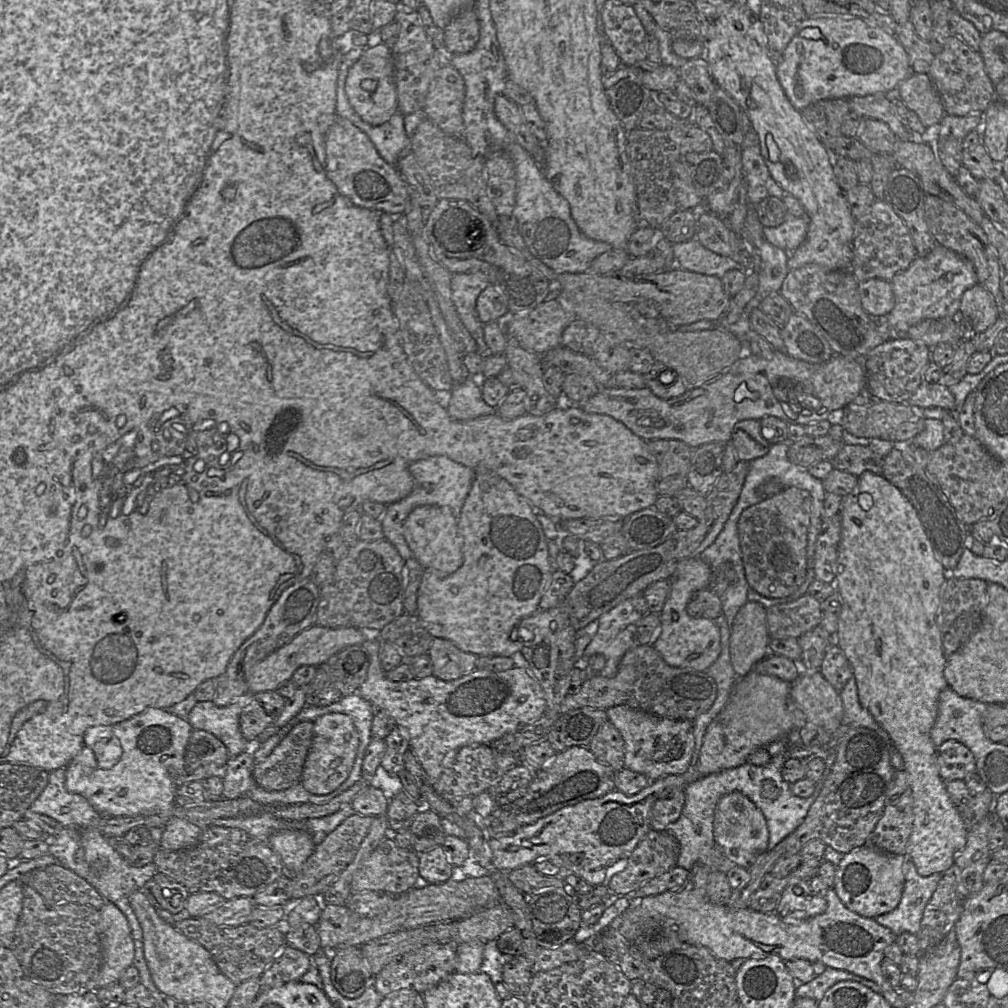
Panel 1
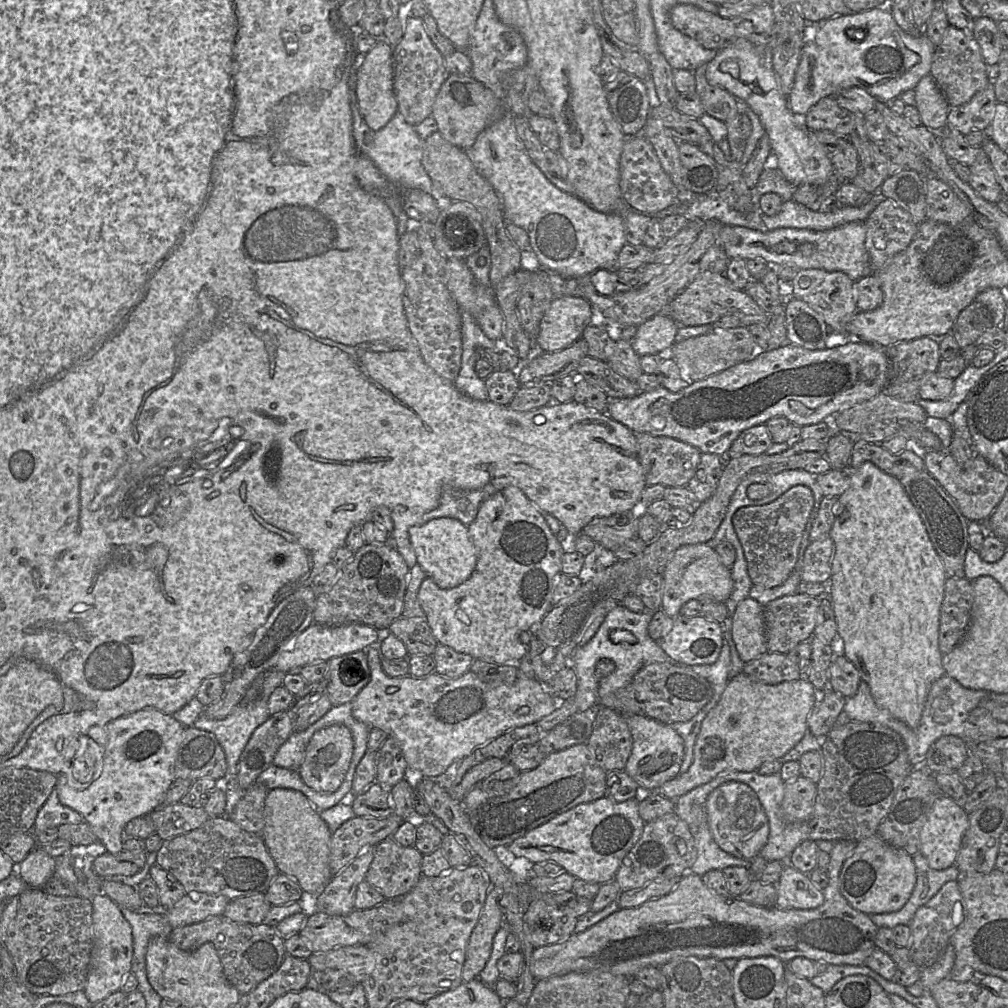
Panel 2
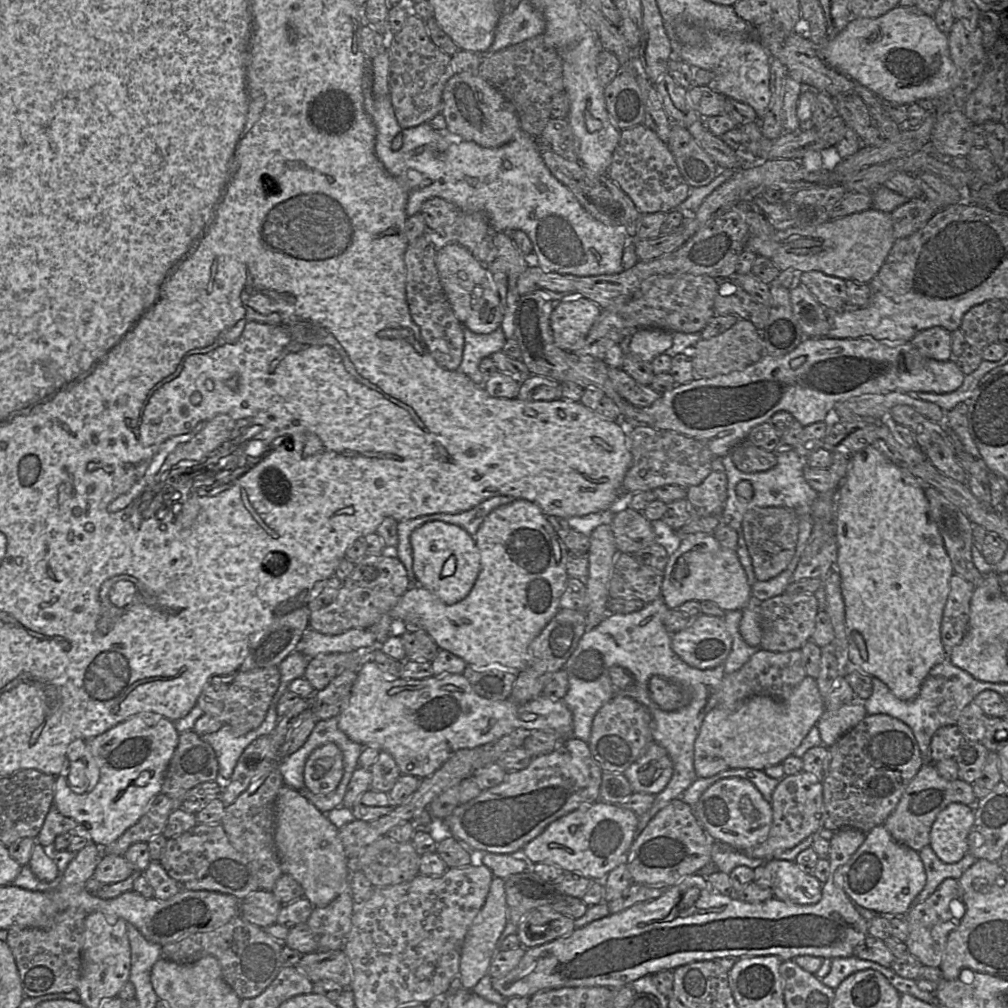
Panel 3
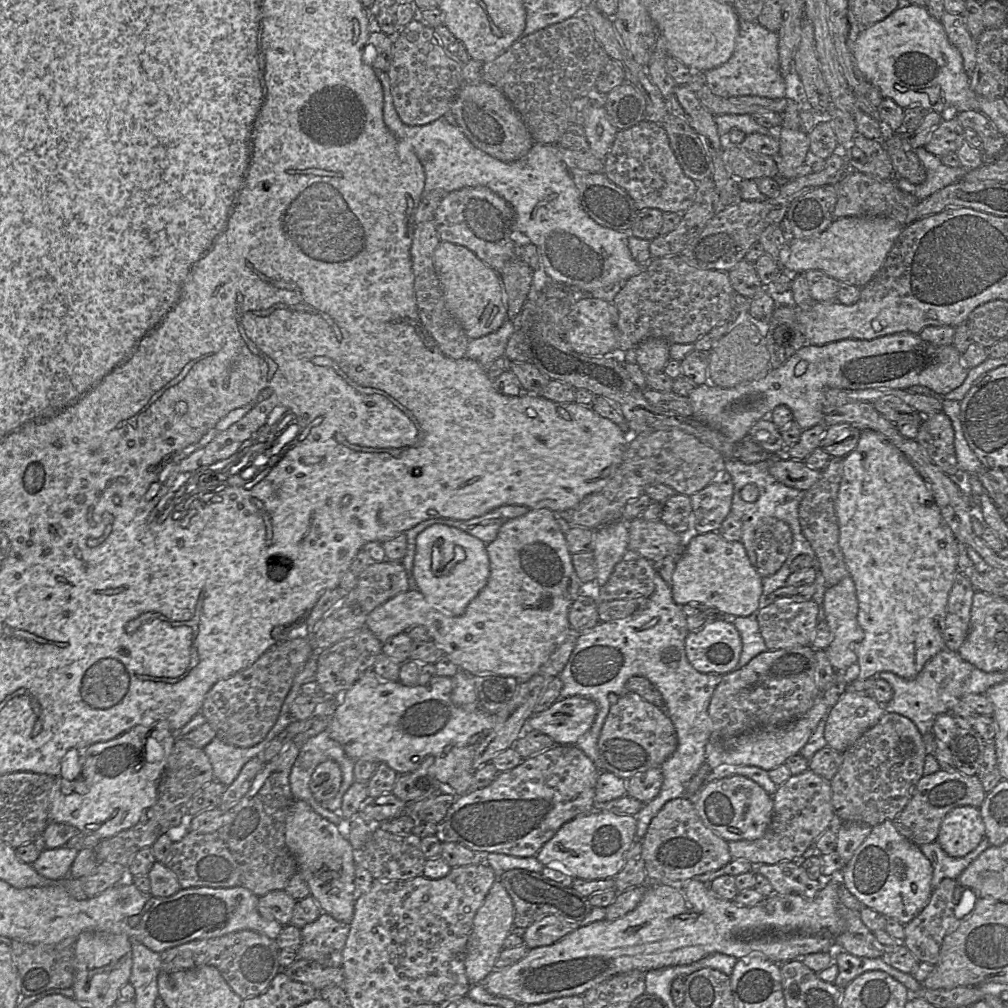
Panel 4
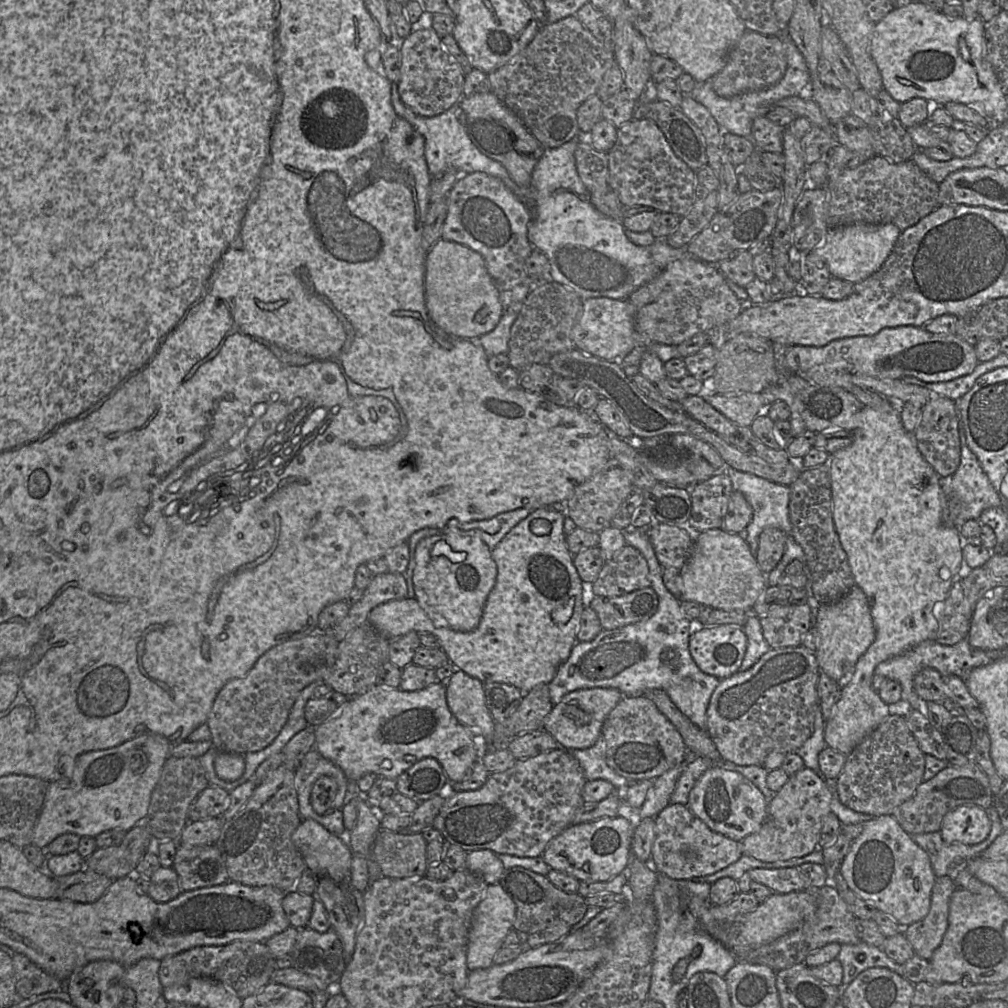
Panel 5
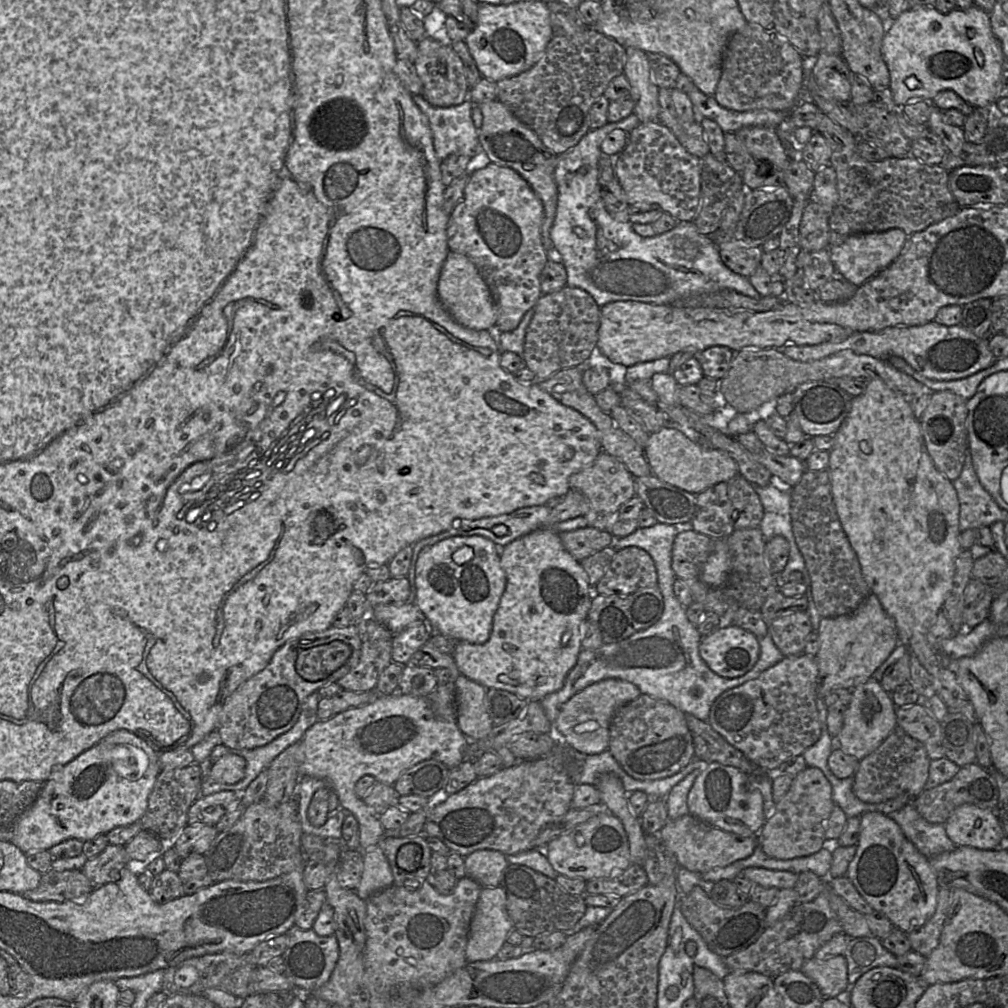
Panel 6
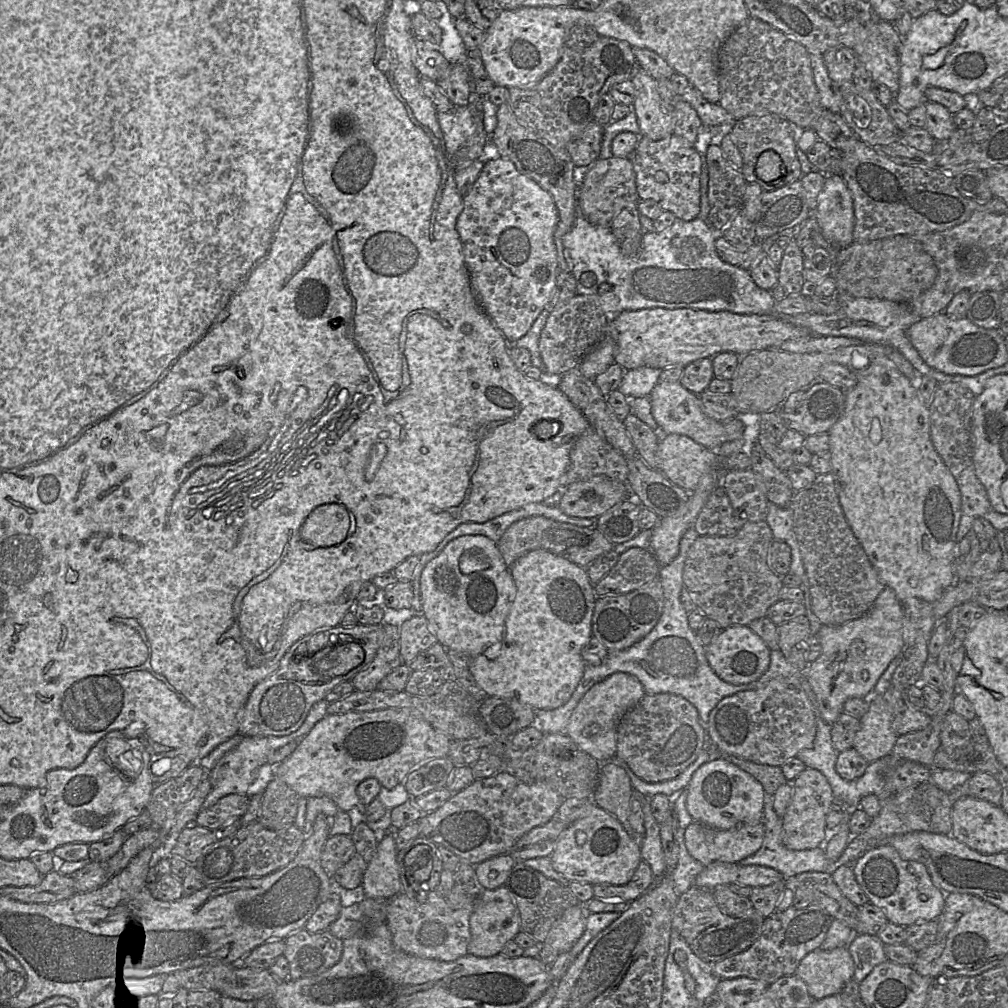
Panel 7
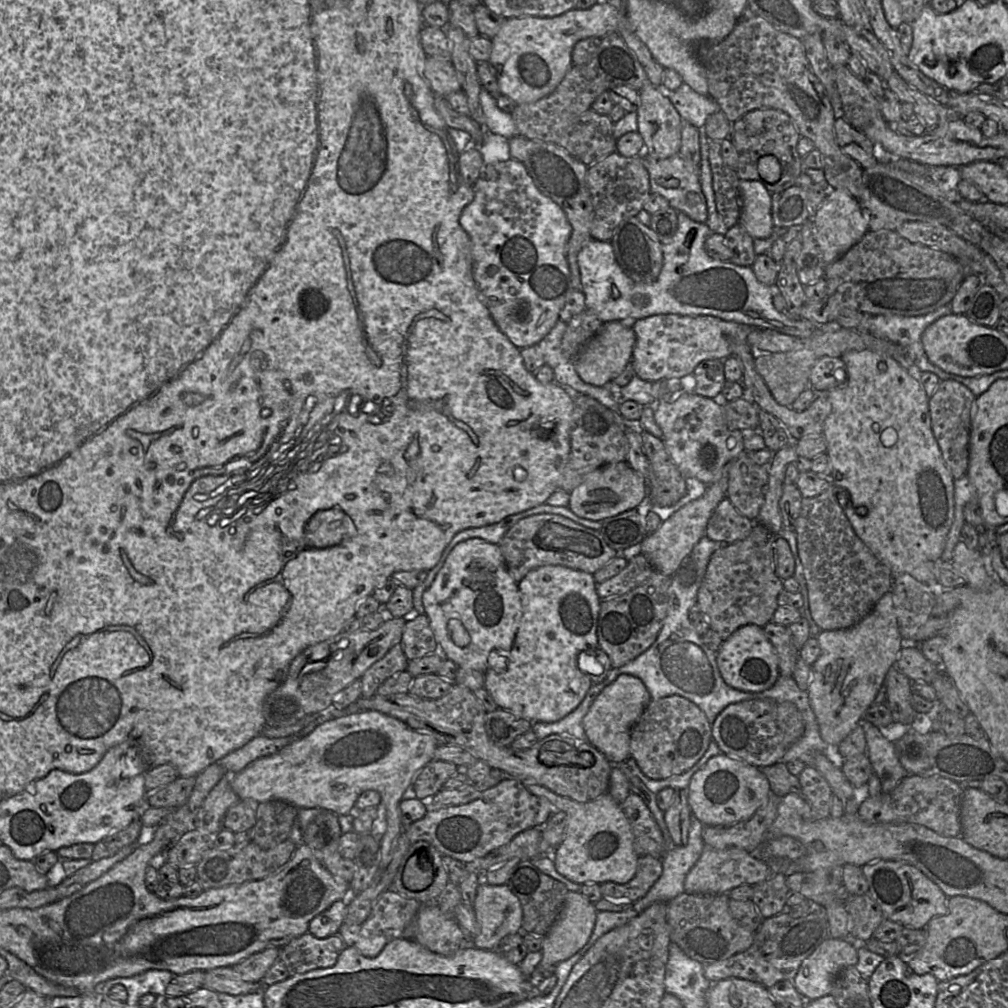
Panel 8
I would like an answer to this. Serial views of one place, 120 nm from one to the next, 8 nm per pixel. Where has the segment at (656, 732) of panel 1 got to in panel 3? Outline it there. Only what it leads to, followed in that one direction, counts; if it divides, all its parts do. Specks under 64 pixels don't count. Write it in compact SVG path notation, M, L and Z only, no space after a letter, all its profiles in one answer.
M652 742L643 755L623 773L633 792L659 794L673 775L672 761L662 746Z

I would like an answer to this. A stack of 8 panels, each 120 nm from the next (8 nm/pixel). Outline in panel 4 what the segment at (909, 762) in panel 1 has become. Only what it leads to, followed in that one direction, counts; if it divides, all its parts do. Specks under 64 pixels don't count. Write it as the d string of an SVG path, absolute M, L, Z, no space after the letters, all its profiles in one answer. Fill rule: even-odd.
M863 430L857 447L843 457L843 473L835 503L835 511L839 526L839 546L849 574L855 583L859 605L857 619L864 631L864 638L857 647L857 663L860 666L858 679L876 678L883 671L892 672L905 679L913 679L934 655L945 649L943 622L946 615L949 592L958 573L959 542L945 523L928 485L904 453L884 436L873 430ZM960 806L943 818L937 842L951 857L963 857L973 851L985 837L985 824L979 808Z

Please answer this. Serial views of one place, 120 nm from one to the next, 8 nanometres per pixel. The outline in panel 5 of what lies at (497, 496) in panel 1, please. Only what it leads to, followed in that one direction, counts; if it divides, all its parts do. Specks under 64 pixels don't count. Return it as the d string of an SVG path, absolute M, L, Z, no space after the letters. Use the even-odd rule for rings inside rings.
M537 508L514 526L491 550L492 558L497 565L496 583L487 597L480 623L475 630L461 632L438 623L428 616L416 598L408 597L390 600L374 607L368 616L369 624L389 639L403 636L411 631L433 634L438 638L441 649L456 669L483 683L511 684L523 693L529 692L539 684L549 684L559 666L569 658L577 642L581 614L588 605L588 595L566 543L566 535L563 531L565 517L565 513L552 508ZM539 518L551 522L552 528L549 534L535 535L531 532L532 521Z

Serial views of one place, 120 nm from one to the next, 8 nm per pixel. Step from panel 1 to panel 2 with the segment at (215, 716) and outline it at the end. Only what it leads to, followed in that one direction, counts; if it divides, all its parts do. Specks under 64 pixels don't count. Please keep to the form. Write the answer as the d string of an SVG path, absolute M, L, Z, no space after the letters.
M271 669L263 675L261 694L258 698L249 703L239 703L224 719L216 720L209 717L203 712L194 722L193 727L202 731L212 733L222 747L227 763L227 773L224 777L224 781L227 781L230 776L236 776L240 755L247 745L251 735L261 724L267 721L270 717L268 711L269 697L277 687L283 686L285 675L286 673L284 672Z

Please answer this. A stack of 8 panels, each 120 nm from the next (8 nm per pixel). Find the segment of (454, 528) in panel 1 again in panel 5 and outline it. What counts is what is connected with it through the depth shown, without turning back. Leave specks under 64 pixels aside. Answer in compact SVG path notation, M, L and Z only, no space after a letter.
M439 530L443 534L425 537L417 544L413 571L415 598L434 621L456 631L470 632L475 630L480 623L487 597L496 583L497 565L489 547L476 536L474 531Z

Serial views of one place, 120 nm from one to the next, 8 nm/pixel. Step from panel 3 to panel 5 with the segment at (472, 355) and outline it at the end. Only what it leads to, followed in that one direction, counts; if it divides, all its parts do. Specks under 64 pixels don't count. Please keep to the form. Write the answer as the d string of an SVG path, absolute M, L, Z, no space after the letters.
M522 303L511 305L502 315L498 325L489 333L481 335L477 341L484 348L488 358L498 354L507 354L510 329L519 315Z

